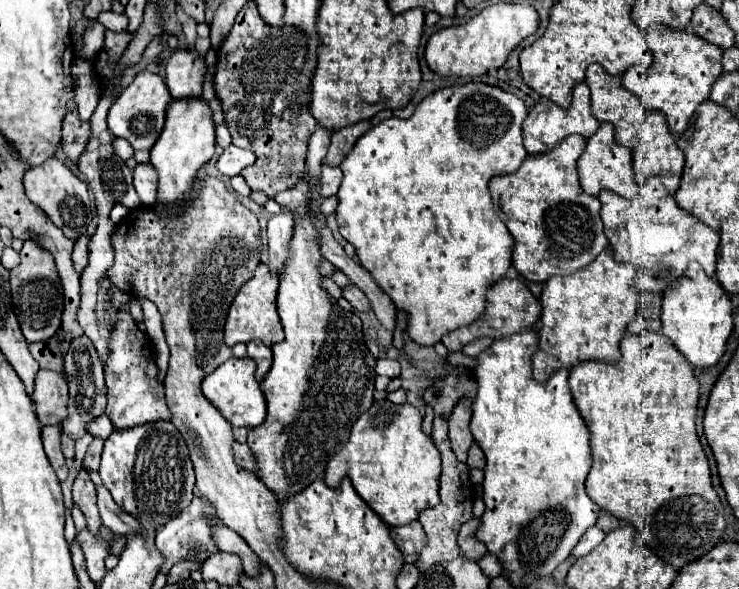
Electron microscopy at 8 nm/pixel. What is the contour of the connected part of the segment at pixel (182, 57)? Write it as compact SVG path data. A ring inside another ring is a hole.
M177 50L167 62L167 88L173 98L199 98L203 92L205 60L195 50Z

